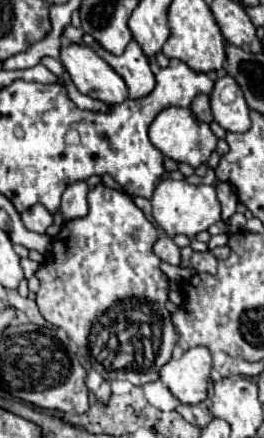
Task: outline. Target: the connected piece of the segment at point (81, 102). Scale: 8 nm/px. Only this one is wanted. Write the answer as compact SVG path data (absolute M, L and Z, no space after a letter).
M62 74L62 76L60 76L60 80L62 80L62 84L64 84L66 92L68 92L68 98L70 98L78 108L82 108L82 110L108 110L108 106L106 106L106 104L102 104L100 100L92 100L90 96L80 94L80 92L78 92L78 88L70 82L70 78L68 78L66 74Z

